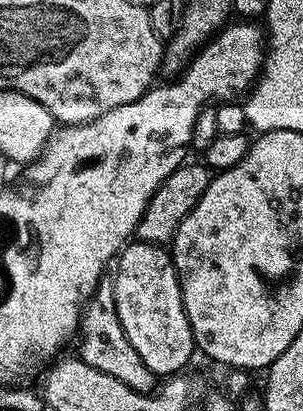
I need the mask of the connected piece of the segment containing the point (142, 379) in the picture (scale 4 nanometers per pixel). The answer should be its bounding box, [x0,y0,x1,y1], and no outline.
[79,283,154,392]

